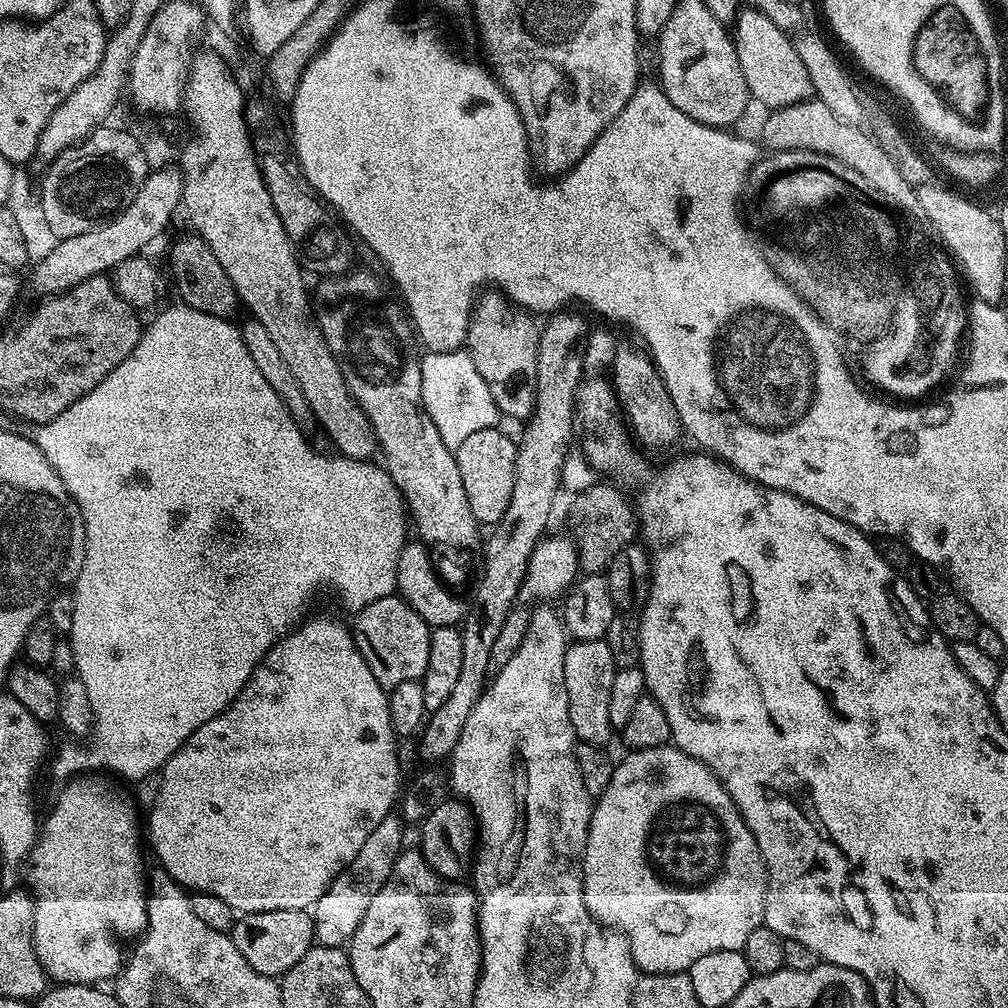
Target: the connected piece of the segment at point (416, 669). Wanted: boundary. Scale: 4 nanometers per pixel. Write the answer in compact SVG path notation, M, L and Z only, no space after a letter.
M399 594L378 598L370 602L355 613L356 621L351 621L350 631L362 658L366 658L366 666L370 666L370 674L378 678L378 682L385 690L394 686L402 686L402 682L420 680L426 670L426 662L430 658L430 638L432 633L427 622L419 617L418 613Z

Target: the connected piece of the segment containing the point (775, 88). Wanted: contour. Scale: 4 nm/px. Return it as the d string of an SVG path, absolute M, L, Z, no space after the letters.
M745 7L734 21L734 43L742 66L742 78L746 78L748 95L755 103L757 100L765 104L765 109L771 110L794 106L813 95L810 74L806 74L806 62L798 58L793 37L778 30L766 14Z

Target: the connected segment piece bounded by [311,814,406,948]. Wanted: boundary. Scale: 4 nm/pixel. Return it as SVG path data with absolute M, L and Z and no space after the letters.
M389 814L386 818L382 818L382 822L374 826L374 834L366 837L362 850L354 854L354 862L350 862L343 868L338 878L334 878L334 882L326 890L326 894L318 898L318 902L311 909L316 931L316 944L331 948L344 948L351 941L362 918L366 915L370 901L374 899L374 894L378 894L378 890L386 886L394 870L394 862L400 857L405 847L404 829L406 829L406 824L399 815Z

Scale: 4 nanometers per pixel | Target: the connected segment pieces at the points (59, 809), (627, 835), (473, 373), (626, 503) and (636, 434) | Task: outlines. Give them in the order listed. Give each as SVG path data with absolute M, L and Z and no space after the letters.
M75 778L65 783L59 790L60 797L56 800L56 805L52 808L52 813L48 817L43 817L42 827L36 837L36 845L30 853L30 863L28 868L28 884L33 897L36 909L34 910L34 930L32 931L32 941L34 950L38 954L38 962L44 967L49 981L56 984L91 984L93 986L103 985L103 980L111 981L119 976L122 967L122 952L120 956L120 944L116 941L116 936L112 932L117 932L120 936L139 937L144 927L148 925L148 880L146 872L144 876L144 856L140 853L140 840L142 844L142 828L136 825L136 812L119 796L116 792L111 792L100 780L84 780L85 778Z
M671 743L657 748L638 748L629 751L627 755L621 764L619 761L613 767L610 786L606 786L603 797L595 801L590 818L588 843L584 851L584 901L590 914L605 928L622 932L627 936L637 969L644 974L687 972L690 966L694 966L694 962L698 962L698 958L706 954L714 954L718 950L741 951L746 938L750 938L750 934L754 934L754 930L763 925L768 871L758 850L758 842L754 834L750 834L750 826L746 826L734 798L730 798L730 794L711 768L698 762L698 758L690 758L690 754Z
M425 351L420 357L422 370L421 401L424 411L438 427L438 434L448 448L455 450L463 439L470 438L475 431L497 427L498 409L490 394L490 386L478 374L472 357L467 351L430 352Z
M589 483L589 488L577 498L568 512L572 523L570 535L580 554L580 566L585 573L600 574L608 563L620 553L621 548L637 539L638 513L631 499L627 500L612 484Z
M617 347L610 369L610 383L616 394L617 405L622 409L627 427L639 447L641 444L652 452L664 452L675 446L676 439L682 436L680 419L662 382L660 371L656 369L655 362L643 347Z

